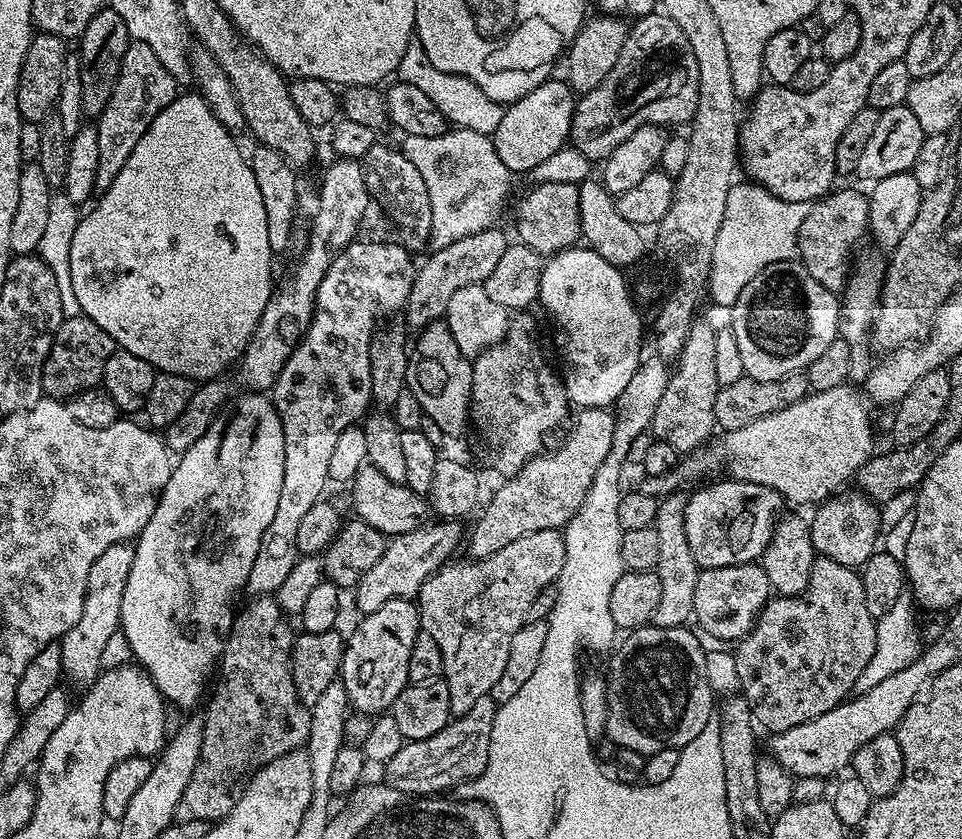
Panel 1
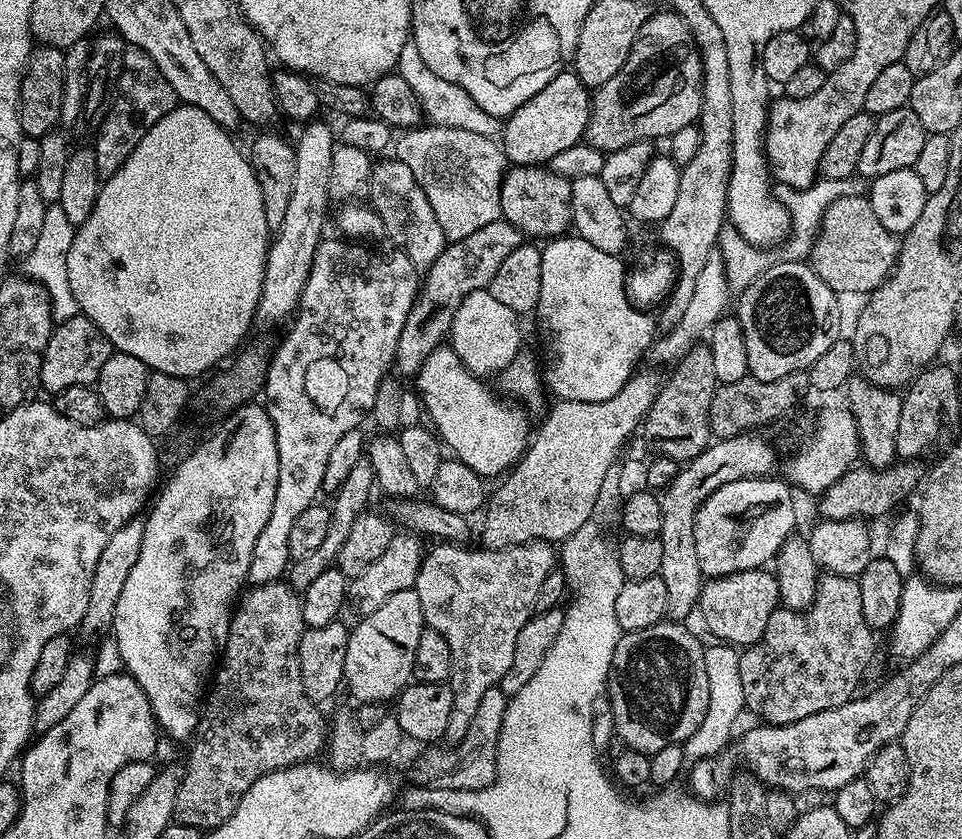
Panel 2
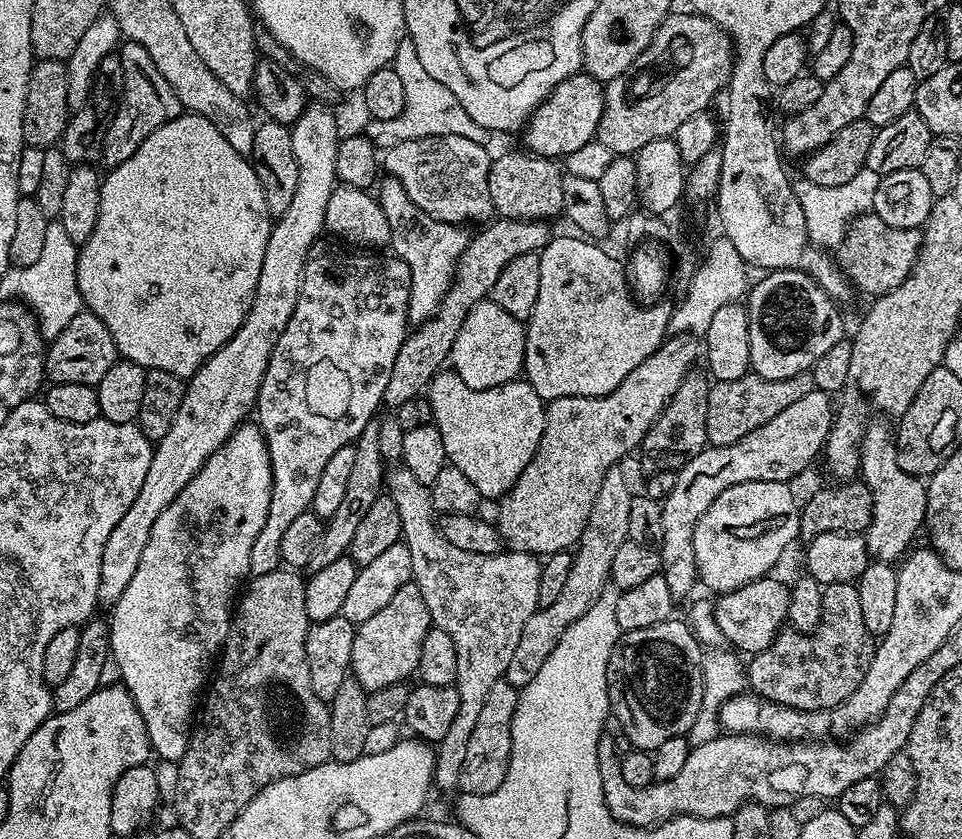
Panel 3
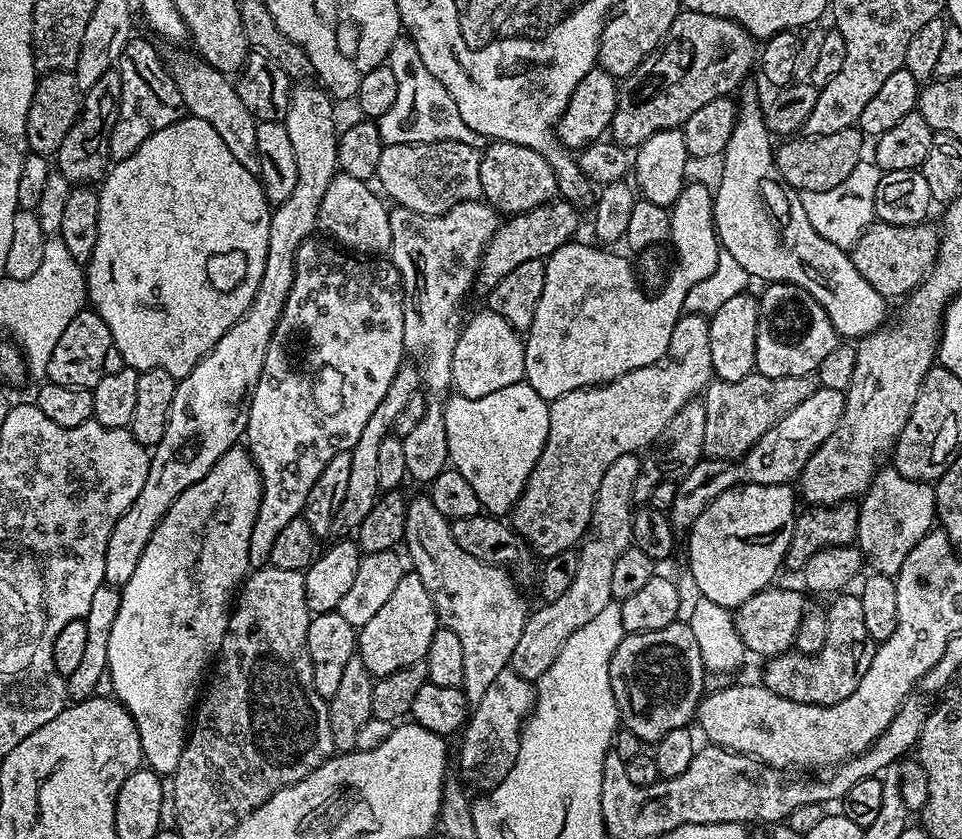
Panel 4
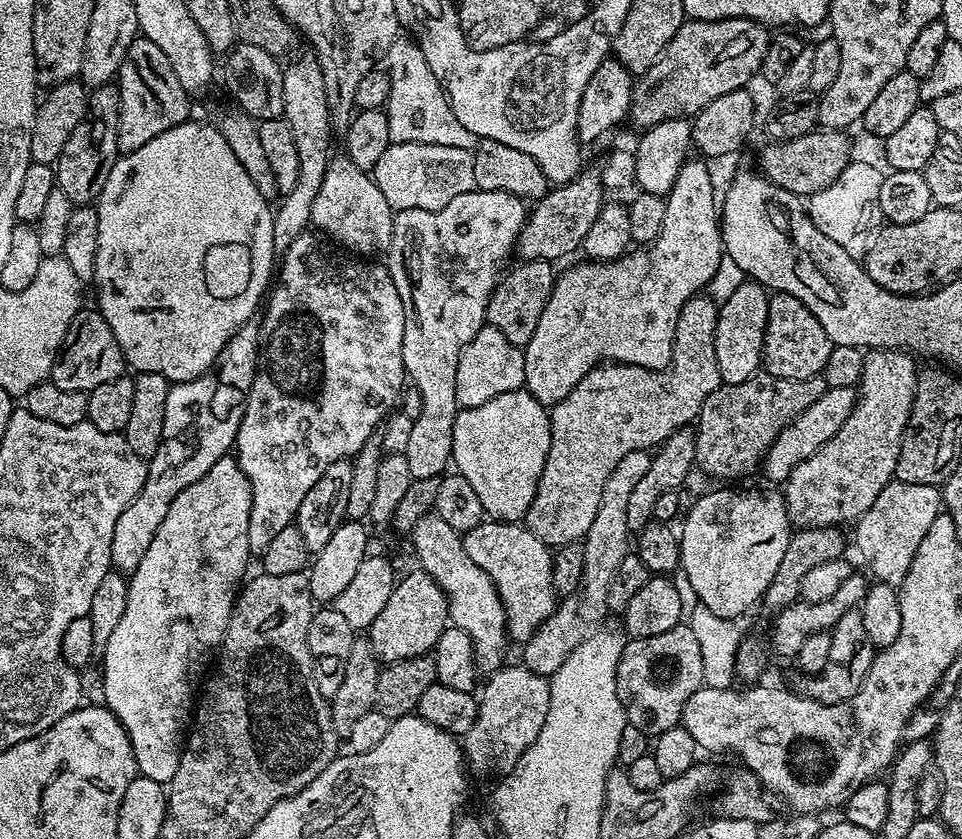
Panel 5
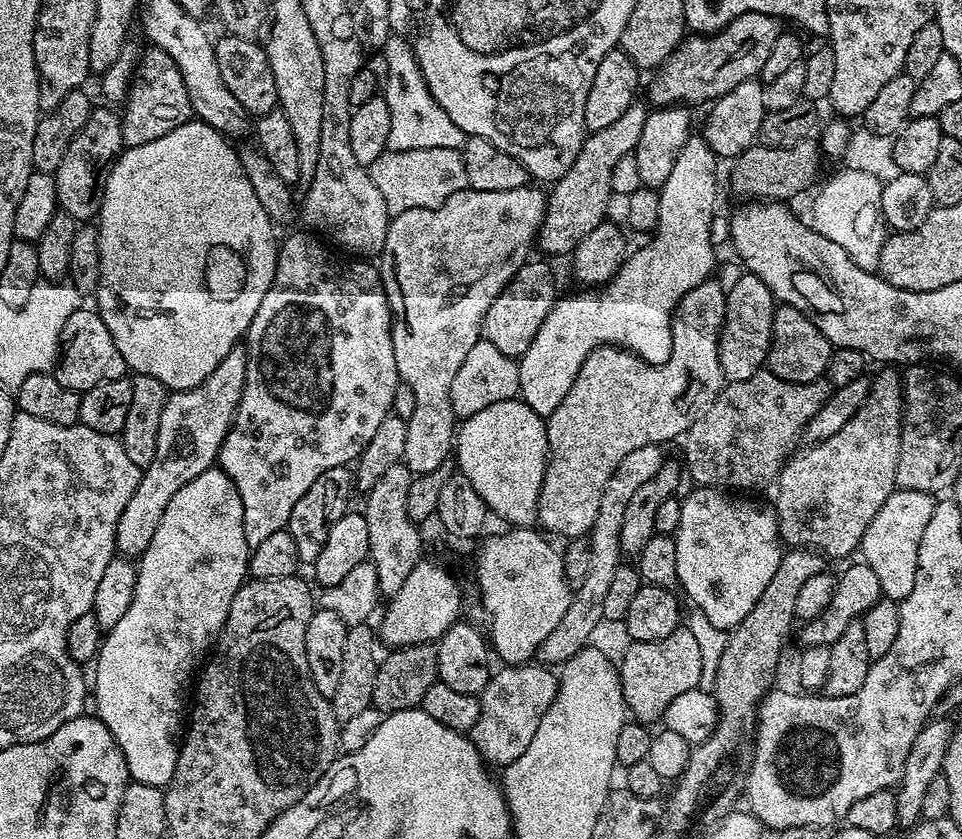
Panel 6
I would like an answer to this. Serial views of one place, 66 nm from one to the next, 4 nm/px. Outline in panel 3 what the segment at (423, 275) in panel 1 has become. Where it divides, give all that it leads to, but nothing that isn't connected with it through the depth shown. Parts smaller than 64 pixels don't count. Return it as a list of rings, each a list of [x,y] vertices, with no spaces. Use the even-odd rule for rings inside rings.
[[[496,218],[485,223],[481,227],[484,229],[477,236],[473,235],[469,239],[466,250],[462,250],[460,260],[456,264],[456,275],[452,285],[446,290],[442,302],[436,307],[436,312],[429,320],[423,320],[421,324],[415,325],[409,331],[402,342],[402,350],[398,350],[398,358],[394,358],[394,366],[390,369],[390,382],[386,382],[386,394],[384,395],[384,404],[392,407],[389,409],[396,410],[401,406],[411,405],[427,389],[433,376],[445,367],[446,361],[451,357],[454,338],[458,338],[458,330],[462,330],[462,322],[466,320],[466,314],[479,300],[485,299],[491,293],[494,282],[498,282],[498,274],[502,274],[502,269],[506,267],[506,262],[510,262],[510,258],[518,258],[518,254],[527,252],[539,252],[541,248],[546,247],[554,235],[553,229],[550,230],[548,227],[549,225],[542,220]]]

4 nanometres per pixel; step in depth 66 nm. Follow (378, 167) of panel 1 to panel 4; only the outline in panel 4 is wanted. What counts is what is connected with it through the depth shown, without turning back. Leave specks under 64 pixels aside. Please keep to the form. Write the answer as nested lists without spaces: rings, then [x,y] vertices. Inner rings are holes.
[[[483,199],[462,202],[441,216],[427,216],[396,206],[389,211],[388,217],[392,239],[390,262],[400,272],[400,282],[404,285],[404,346],[411,355],[413,352],[416,356],[424,356],[422,384],[427,395],[444,398],[452,388],[452,355],[462,327],[460,303],[467,298],[468,291],[473,291],[484,248],[491,242],[502,220],[496,209]]]

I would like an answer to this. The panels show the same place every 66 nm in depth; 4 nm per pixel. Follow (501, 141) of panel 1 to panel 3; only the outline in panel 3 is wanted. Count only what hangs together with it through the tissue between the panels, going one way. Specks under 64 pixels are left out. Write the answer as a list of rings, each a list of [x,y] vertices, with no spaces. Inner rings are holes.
[[[575,72],[570,78],[558,82],[550,95],[533,110],[522,129],[523,147],[534,156],[566,158],[574,150],[582,150],[586,142],[596,139],[598,122],[602,122],[604,84],[589,72]]]

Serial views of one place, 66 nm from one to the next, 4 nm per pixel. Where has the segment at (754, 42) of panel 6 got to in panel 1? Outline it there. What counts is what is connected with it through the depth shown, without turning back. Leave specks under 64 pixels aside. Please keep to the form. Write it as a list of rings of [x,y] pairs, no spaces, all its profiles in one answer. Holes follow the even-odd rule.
[[[659,11],[641,16],[631,25],[626,42],[622,46],[622,54],[618,54],[618,62],[614,62],[614,70],[602,78],[594,90],[583,93],[577,99],[570,144],[575,151],[582,153],[593,162],[607,160],[630,134],[649,126],[669,126],[668,124],[687,125],[691,121],[698,102],[698,62],[694,62],[694,50],[690,50],[690,42],[686,42],[686,34],[678,30],[678,26],[670,17]]]

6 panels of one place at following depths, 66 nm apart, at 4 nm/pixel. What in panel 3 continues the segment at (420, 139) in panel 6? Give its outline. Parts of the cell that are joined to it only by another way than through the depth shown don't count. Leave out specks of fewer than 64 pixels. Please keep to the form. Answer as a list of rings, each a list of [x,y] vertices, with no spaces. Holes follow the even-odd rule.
[[[404,39],[398,46],[396,56],[393,58],[391,67],[396,69],[398,78],[402,78],[404,87],[404,109],[398,118],[389,120],[369,119],[366,135],[372,141],[372,145],[378,150],[387,150],[398,146],[398,142],[410,142],[418,138],[434,138],[435,136],[457,136],[458,138],[470,138],[470,142],[478,142],[487,145],[490,134],[466,110],[462,110],[462,102],[442,86],[442,82],[437,82],[418,62],[418,50],[414,42]]]

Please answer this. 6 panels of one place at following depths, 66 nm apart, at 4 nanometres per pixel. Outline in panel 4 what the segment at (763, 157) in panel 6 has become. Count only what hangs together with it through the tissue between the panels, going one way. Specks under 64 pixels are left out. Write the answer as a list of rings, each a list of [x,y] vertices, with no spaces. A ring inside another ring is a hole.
[[[856,126],[825,136],[805,135],[804,140],[796,139],[800,138],[785,139],[781,143],[784,145],[775,149],[775,154],[780,179],[801,194],[825,192],[839,186],[841,182],[846,182],[846,178],[850,178],[851,172],[854,171],[854,166],[858,166],[865,155],[866,137]]]

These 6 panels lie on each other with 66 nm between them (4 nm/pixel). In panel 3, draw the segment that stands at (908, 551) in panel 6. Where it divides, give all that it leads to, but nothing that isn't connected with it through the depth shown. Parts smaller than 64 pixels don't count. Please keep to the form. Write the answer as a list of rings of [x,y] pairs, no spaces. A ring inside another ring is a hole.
[[[884,418],[871,419],[860,443],[860,476],[871,492],[872,504],[871,522],[864,537],[869,555],[881,563],[893,563],[901,559],[927,519],[927,487],[919,477],[906,474],[898,465],[895,427],[889,424]]]

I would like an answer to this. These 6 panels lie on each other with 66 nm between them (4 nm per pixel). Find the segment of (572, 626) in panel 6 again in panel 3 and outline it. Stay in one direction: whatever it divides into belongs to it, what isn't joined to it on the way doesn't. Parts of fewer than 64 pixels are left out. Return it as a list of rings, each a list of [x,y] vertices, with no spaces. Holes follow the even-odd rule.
[[[620,466],[611,468],[606,478],[602,478],[602,490],[598,490],[598,498],[594,498],[589,521],[582,530],[578,547],[572,557],[572,573],[570,578],[566,578],[562,594],[558,594],[557,600],[550,602],[550,606],[538,607],[522,628],[518,646],[511,655],[510,664],[503,677],[518,690],[525,688],[530,678],[534,678],[534,674],[542,670],[542,662],[550,658],[550,650],[558,646],[562,634],[566,634],[569,626],[578,622],[578,618],[582,618],[582,614],[586,614],[586,610],[590,610],[590,606],[594,606],[597,598],[609,587],[614,553],[617,552],[618,546],[622,546],[622,542],[629,539],[630,502],[634,495],[633,489],[628,489],[628,480],[622,469]]]

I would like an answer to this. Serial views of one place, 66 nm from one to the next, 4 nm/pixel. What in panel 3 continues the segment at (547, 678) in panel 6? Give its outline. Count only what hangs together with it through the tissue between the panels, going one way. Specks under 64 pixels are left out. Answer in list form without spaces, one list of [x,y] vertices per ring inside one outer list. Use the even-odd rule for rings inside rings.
[[[505,679],[498,680],[491,687],[485,705],[482,706],[482,714],[478,714],[478,722],[474,722],[474,734],[470,734],[470,743],[466,746],[466,762],[462,762],[462,770],[458,774],[461,793],[481,796],[502,786],[512,749],[510,726],[514,718],[517,695],[518,689]]]

